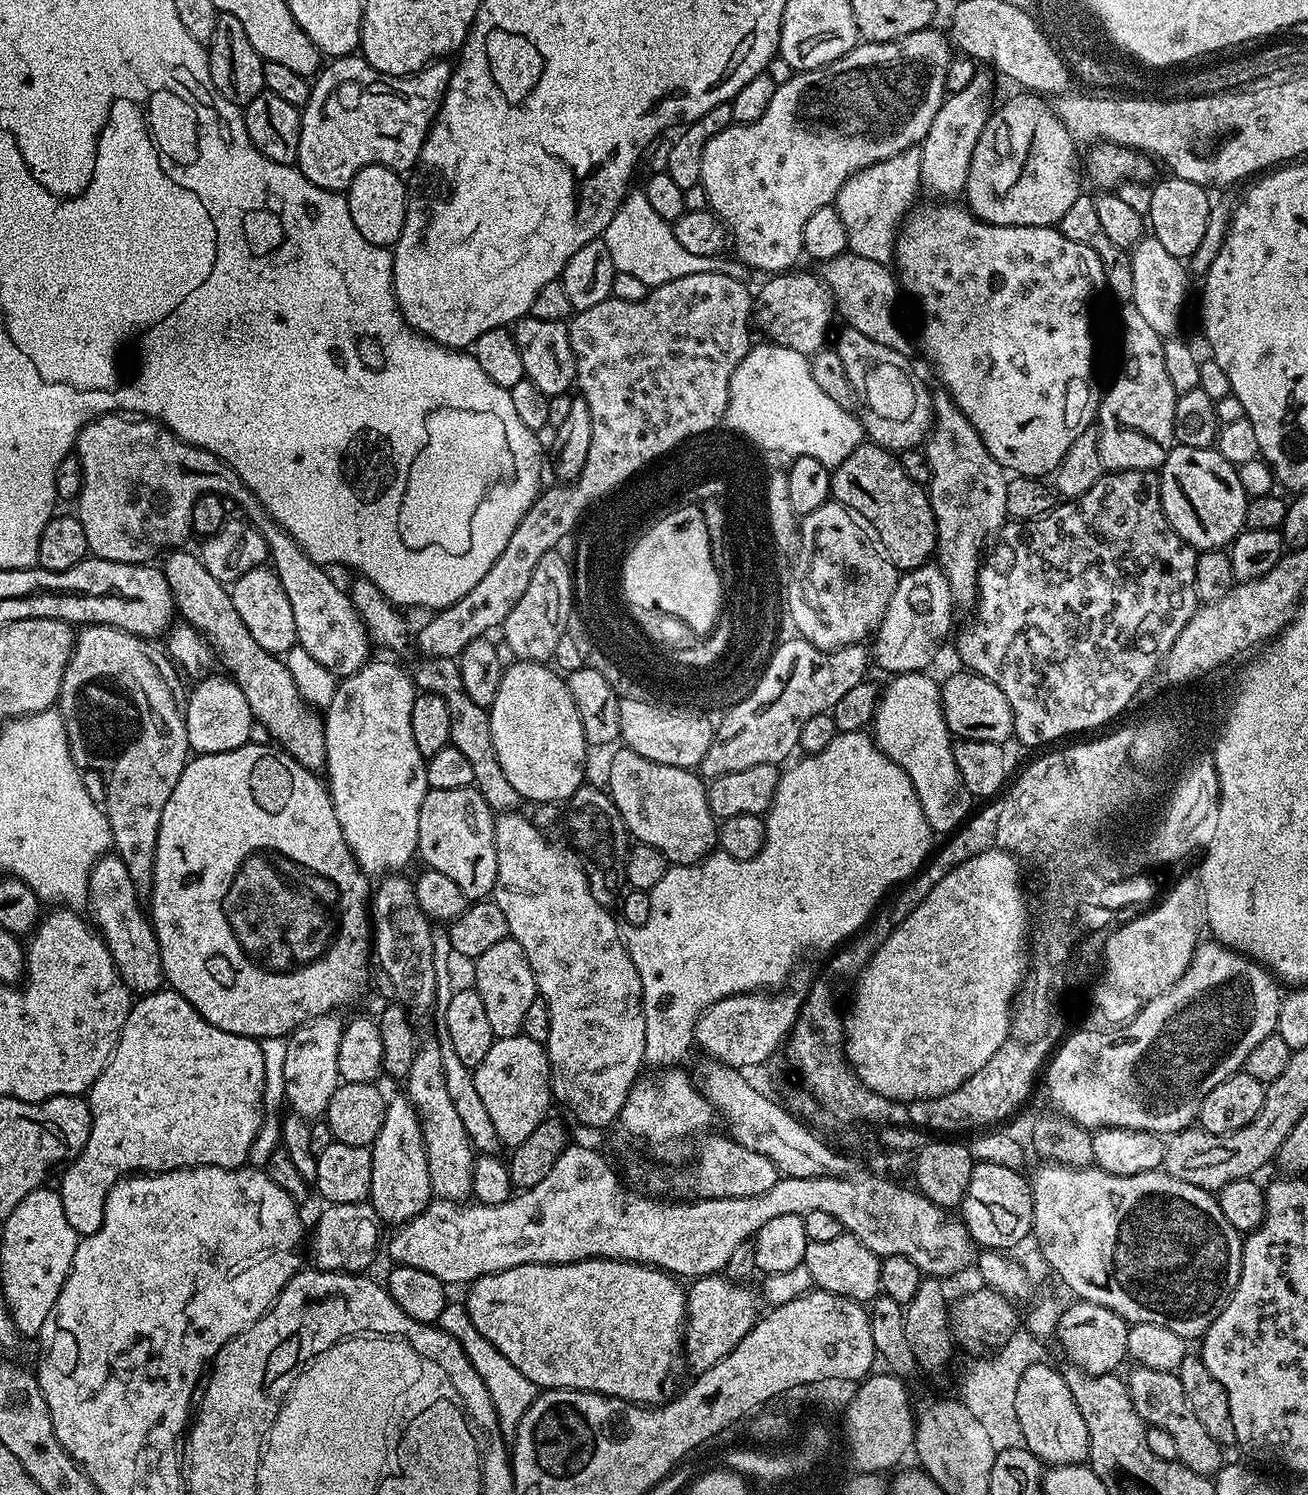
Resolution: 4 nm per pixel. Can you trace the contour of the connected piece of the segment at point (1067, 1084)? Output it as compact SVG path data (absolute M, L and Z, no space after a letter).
M1204 942L1199 945L1197 948L1199 955L1192 966L1192 971L1188 972L1184 980L1179 981L1171 995L1165 994L1156 1000L1155 1004L1151 1004L1147 1012L1144 1012L1140 1016L1140 1020L1137 1020L1136 1024L1133 1024L1131 1028L1125 1028L1122 1032L1119 1032L1116 1027L1110 1027L1103 1032L1079 1030L1068 1041L1065 1039L1055 1049L1054 1055L1047 1061L1046 1072L1048 1070L1048 1096L1052 1099L1053 1106L1051 1107L1057 1113L1072 1119L1074 1123L1078 1123L1081 1127L1089 1130L1129 1128L1130 1130L1142 1130L1143 1132L1154 1132L1157 1134L1181 1132L1183 1128L1189 1127L1199 1117L1200 1104L1206 1098L1206 1094L1210 1094L1210 1090L1214 1090L1214 1086L1226 1082L1226 1078L1235 1076L1237 1072L1243 1069L1246 1058L1250 1058L1250 1050L1254 1050L1254 1046L1258 1046L1258 1042L1262 1042L1262 1038L1266 1038L1271 1032L1276 1031L1282 999L1281 985L1263 964L1259 964L1256 960L1236 951L1235 948L1227 948L1227 946L1219 942L1211 943L1206 944Z

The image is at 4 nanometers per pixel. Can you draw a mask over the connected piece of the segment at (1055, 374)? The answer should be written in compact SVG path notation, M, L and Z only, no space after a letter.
M940 202L935 208L932 204L921 203L919 207L915 209L905 219L902 225L902 231L896 238L896 254L894 257L894 264L900 267L898 269L898 280L902 285L903 291L913 296L914 299L920 303L920 308L924 311L924 321L920 324L920 342L918 338L918 348L924 351L924 356L933 364L934 367L940 371L939 383L942 387L952 395L958 410L962 415L969 420L970 425L981 436L982 442L986 446L986 450L990 455L995 458L1001 467L1007 470L1009 473L1018 476L1034 476L1037 478L1044 478L1048 475L1055 473L1057 466L1062 462L1062 458L1066 454L1066 450L1070 450L1070 446L1074 446L1074 441L1078 438L1078 434L1082 434L1082 430L1093 427L1094 421L1097 419L1100 402L1102 399L1102 388L1096 385L1096 376L1092 373L1092 303L1096 300L1096 295L1099 292L1105 291L1106 285L1104 282L1104 263L1098 258L1098 254L1094 250L1090 250L1090 246L1082 246L1082 242L1074 242L1070 238L1066 238L1061 234L1059 227L1049 226L1046 228L1039 228L1038 226L1002 226L1001 224L987 224L985 220L979 220L976 215L973 214L963 203L954 204L958 202Z

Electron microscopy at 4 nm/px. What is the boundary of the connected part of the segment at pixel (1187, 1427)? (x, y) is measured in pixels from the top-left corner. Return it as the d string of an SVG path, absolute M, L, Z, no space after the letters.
M1133 1367L1133 1372L1126 1376L1128 1393L1134 1402L1134 1410L1143 1418L1145 1425L1161 1428L1174 1438L1178 1454L1176 1459L1190 1470L1209 1478L1215 1477L1222 1467L1220 1452L1222 1446L1210 1434L1206 1434L1206 1426L1198 1422L1194 1410L1186 1402L1182 1394L1182 1382L1179 1375L1173 1372L1159 1372L1156 1369Z

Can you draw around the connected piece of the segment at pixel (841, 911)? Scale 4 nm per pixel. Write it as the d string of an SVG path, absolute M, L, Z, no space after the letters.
M867 731L839 733L834 738L834 742L830 742L830 746L826 746L826 750L813 752L800 759L804 760L798 761L793 768L785 767L780 773L780 781L764 822L766 838L762 850L757 856L749 860L739 860L716 850L705 856L699 864L669 866L666 874L662 874L662 879L658 881L658 886L654 886L648 893L650 918L646 918L646 922L642 926L629 927L623 933L622 939L628 945L628 953L634 962L634 970L638 970L638 978L642 982L644 1021L646 1022L644 1063L653 1069L671 1068L681 1063L680 1059L687 1054L688 1047L693 1047L698 1018L706 1009L714 1006L714 1002L722 1002L722 998L741 996L744 992L775 989L777 986L783 985L780 983L784 979L787 981L793 975L793 973L791 974L792 967L803 958L804 952L828 954L845 942L851 941L852 937L872 919L877 911L876 903L883 898L884 891L892 887L895 889L911 880L925 867L926 861L933 851L934 833L928 827L926 814L922 814L918 794L914 790L906 770L902 770L902 766L895 764L876 745L875 739Z

